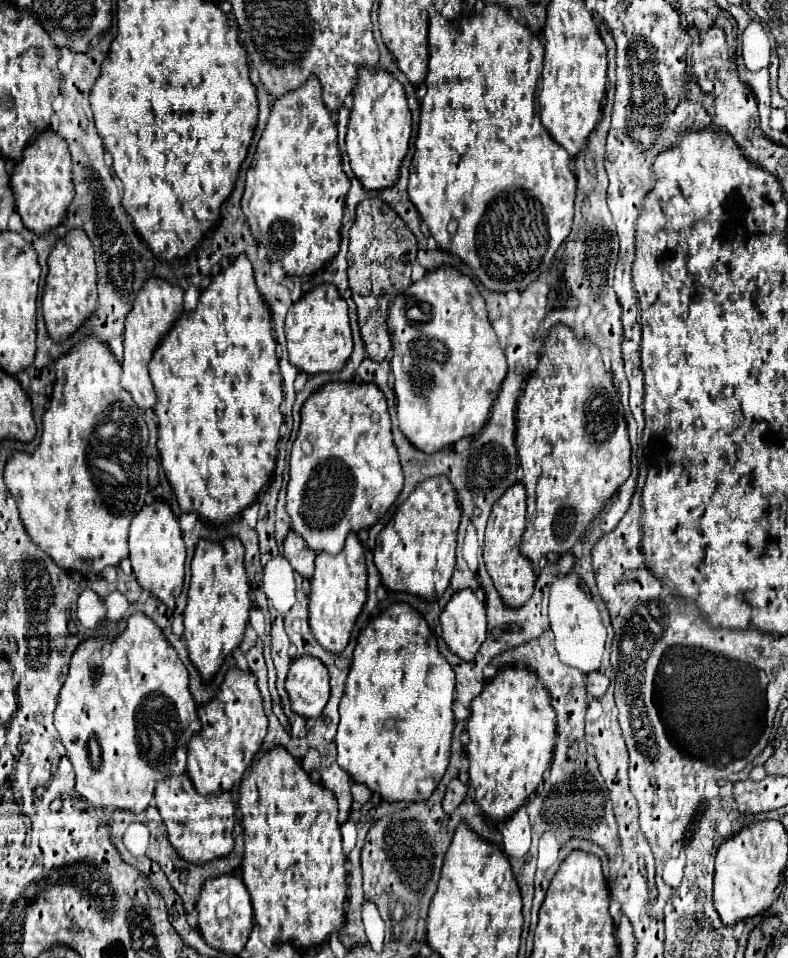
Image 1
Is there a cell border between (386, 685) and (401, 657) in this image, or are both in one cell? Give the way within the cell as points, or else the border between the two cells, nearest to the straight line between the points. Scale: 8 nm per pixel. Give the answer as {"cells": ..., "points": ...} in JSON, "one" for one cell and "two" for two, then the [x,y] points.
{"cells":"one","points":[[388,671]]}

